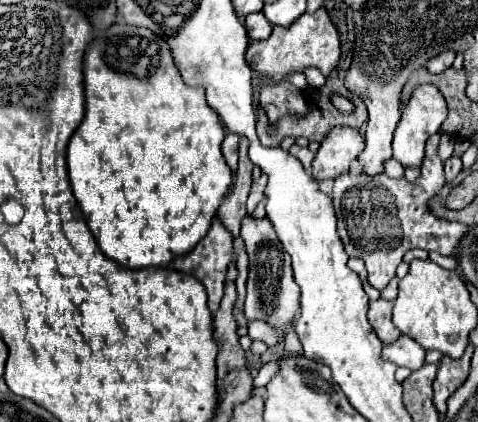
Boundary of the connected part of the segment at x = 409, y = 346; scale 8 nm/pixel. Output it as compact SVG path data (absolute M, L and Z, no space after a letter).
M401 336L395 344L383 348L385 348L383 356L395 362L397 366L419 370L425 364L425 348L421 348L415 340L409 340L409 336Z

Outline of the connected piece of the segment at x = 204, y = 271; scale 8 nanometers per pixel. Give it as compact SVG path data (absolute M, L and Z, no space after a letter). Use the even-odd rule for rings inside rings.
M215 218L209 234L195 246L195 250L175 258L171 268L201 280L209 294L209 310L215 314L223 298L227 266L233 258L233 236Z

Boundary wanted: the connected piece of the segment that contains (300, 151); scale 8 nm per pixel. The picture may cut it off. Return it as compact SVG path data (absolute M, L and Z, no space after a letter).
M293 144L293 146L289 148L289 154L293 154L295 158L299 158L299 160L301 160L301 164L303 164L303 168L311 174L311 162L313 162L315 154L313 154L309 148L301 148L301 146Z

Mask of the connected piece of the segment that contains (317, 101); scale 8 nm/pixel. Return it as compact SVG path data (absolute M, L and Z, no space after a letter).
M329 78L329 80L327 80L327 84L325 84L325 86L323 86L323 88L319 90L319 94L321 94L321 96L329 96L329 98L331 98L333 94L339 94L339 96L345 96L347 100L351 100L351 102L353 102L353 106L355 106L355 110L353 110L351 114L343 114L343 112L339 112L339 110L337 110L337 108L335 108L333 104L331 104L331 100L329 100L329 98L321 98L321 96L317 96L317 98L313 98L313 96L311 96L311 106L313 106L313 108L311 108L311 114L309 114L309 116L305 116L305 118L291 118L291 120L281 120L281 124L277 124L277 126L275 126L275 134L267 134L267 128L269 128L269 120L267 120L267 116L265 116L265 112L263 112L261 108L259 108L259 120L257 120L257 134L259 134L259 138L261 138L261 144L265 144L265 146L279 146L279 142L281 142L281 140L283 140L285 136L295 136L295 138L299 138L299 136L305 136L307 140L315 140L315 142L321 142L321 140L323 140L323 138L325 138L327 134L329 134L329 130L333 130L333 128L337 128L337 126L349 126L349 128L355 128L355 130L359 130L359 128L361 128L361 126L363 126L363 124L367 122L367 110L365 110L365 104L363 104L363 102L361 102L361 100L359 100L359 98L357 98L357 96L355 96L353 92L349 92L349 90L347 90L347 88L343 86L343 80L339 80L339 78Z

